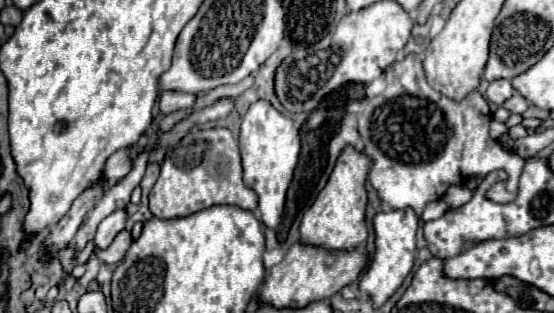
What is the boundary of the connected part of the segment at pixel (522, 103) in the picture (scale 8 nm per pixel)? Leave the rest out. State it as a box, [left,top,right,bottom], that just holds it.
[503,93,529,113]

